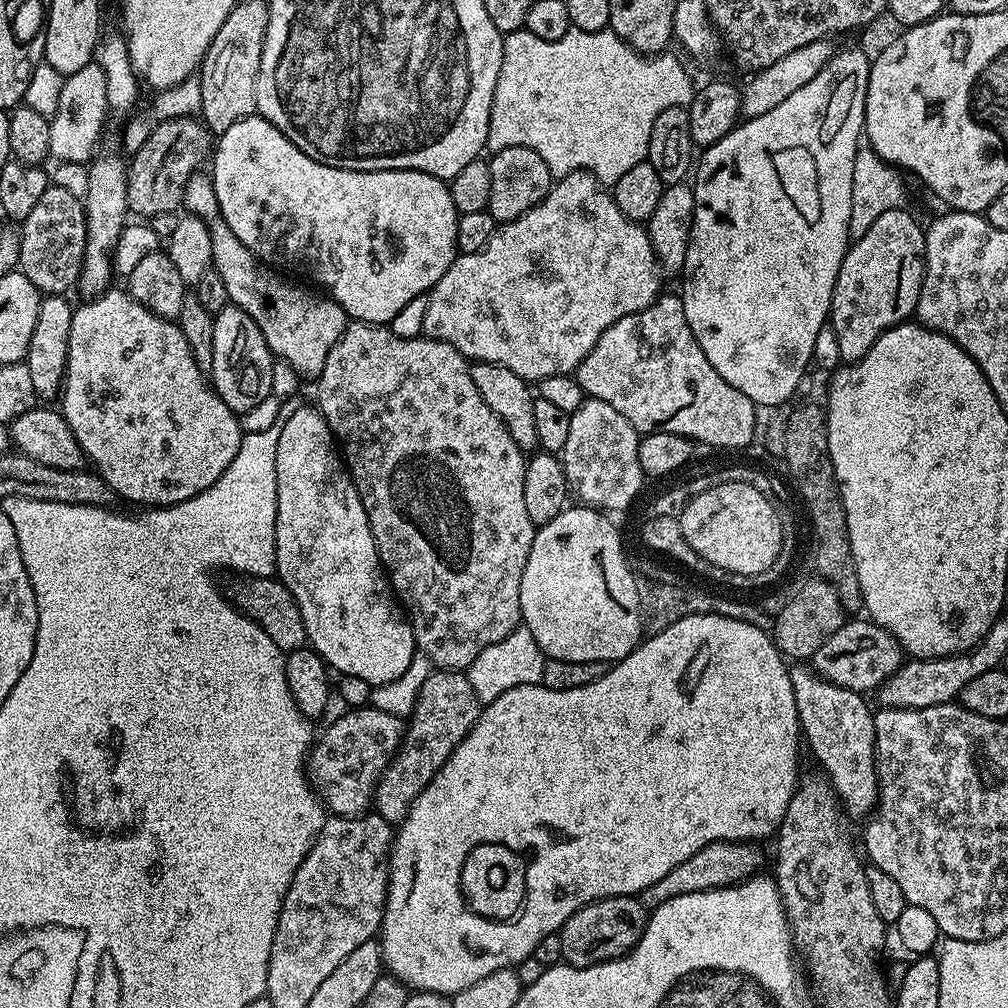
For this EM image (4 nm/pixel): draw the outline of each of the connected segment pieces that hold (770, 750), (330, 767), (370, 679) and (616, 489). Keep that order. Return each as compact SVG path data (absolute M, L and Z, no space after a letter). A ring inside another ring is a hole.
M697 614L687 616L662 630L656 636L649 636L641 639L640 644L624 660L615 661L609 667L606 675L598 678L598 682L590 682L590 686L578 686L578 690L550 690L544 683L527 684L526 686L514 686L514 690L508 690L497 700L493 700L481 711L480 717L476 719L476 724L472 732L466 737L450 754L450 758L442 766L442 770L418 794L418 798L412 803L412 809L404 817L394 836L394 847L390 853L390 879L388 881L388 901L384 904L384 920L382 925L382 947L384 949L384 963L387 971L395 976L397 980L403 982L409 989L422 992L437 992L446 997L453 997L457 992L466 990L474 986L474 982L482 982L490 974L494 974L503 968L515 969L516 964L520 964L524 959L531 957L536 951L538 942L547 936L555 936L559 933L560 927L569 920L575 912L582 906L592 904L595 900L605 900L611 896L636 896L646 890L646 886L654 886L658 878L666 878L674 866L682 866L690 854L698 854L702 846L710 846L715 840L743 840L745 842L764 842L764 839L775 837L780 824L784 820L786 810L792 801L792 795L796 793L798 787L798 760L800 758L800 748L802 752L802 733L800 730L800 719L798 710L794 702L794 686L792 685L792 673L785 657L779 648L776 647L775 639L768 636L756 622L744 622L734 618L726 618L719 614Z
M371 706L345 713L329 726L321 740L319 737L307 761L306 772L313 789L331 811L332 808L336 811L333 813L337 817L356 818L373 807L377 785L394 753L405 743L406 724L394 714Z
M315 407L300 408L288 421L285 419L279 427L280 438L278 440L278 454L276 455L276 469L278 470L278 514L276 515L276 572L281 582L296 595L304 621L308 631L308 644L324 660L325 665L333 673L340 676L353 676L362 678L367 684L373 686L394 682L402 674L406 674L406 668L410 666L412 657L417 655L416 636L412 632L412 625L406 619L401 605L398 603L392 585L380 563L380 553L376 550L376 539L370 530L368 515L364 509L364 503L360 501L360 495L356 489L356 483L352 481L352 473L348 471L341 453L338 451L338 441L333 436L330 426L324 421L324 416Z
M585 399L584 404L578 406L578 410L570 413L570 431L562 453L564 473L571 491L575 495L577 492L584 499L581 501L587 507L603 510L608 514L620 512L623 508L630 507L646 483L642 462L640 461L641 439L641 433L636 431L634 425L626 417L618 414L618 410L614 410L614 406L610 406L601 400Z

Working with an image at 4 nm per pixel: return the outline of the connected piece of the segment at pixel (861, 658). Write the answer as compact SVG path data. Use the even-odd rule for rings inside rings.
M871 619L852 620L845 632L834 633L810 658L811 667L823 679L861 694L875 693L905 663L906 652L899 640Z

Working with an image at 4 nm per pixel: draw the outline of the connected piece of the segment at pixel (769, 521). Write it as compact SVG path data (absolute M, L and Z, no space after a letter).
M726 482L693 495L678 519L686 542L701 559L736 575L761 576L783 550L777 505L745 482Z

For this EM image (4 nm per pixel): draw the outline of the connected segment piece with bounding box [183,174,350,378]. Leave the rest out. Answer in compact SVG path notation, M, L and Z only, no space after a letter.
M197 174L190 178L184 187L183 207L211 228L214 270L219 273L222 282L226 282L229 301L246 310L246 314L258 322L258 330L262 330L273 357L289 362L301 377L319 378L322 366L326 366L326 354L330 354L334 342L342 338L344 328L350 322L349 317L344 315L342 306L319 291L311 292L310 289L287 280L284 277L287 275L281 274L253 252L246 250L246 246L234 238L234 230L230 230L230 226L226 226L220 217L211 175Z

